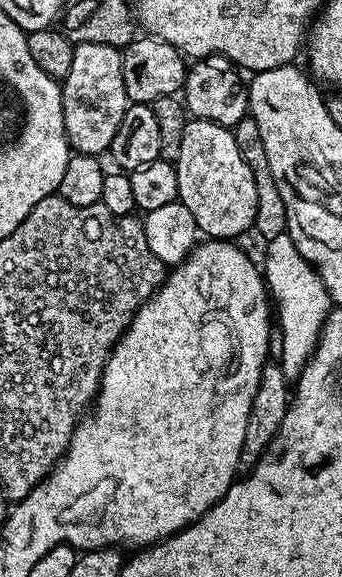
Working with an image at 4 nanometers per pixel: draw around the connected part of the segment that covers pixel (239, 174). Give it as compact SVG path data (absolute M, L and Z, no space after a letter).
M190 119L183 130L183 142L175 161L179 190L177 199L195 218L198 233L215 240L236 241L255 222L255 178L243 162L232 131L210 120Z

